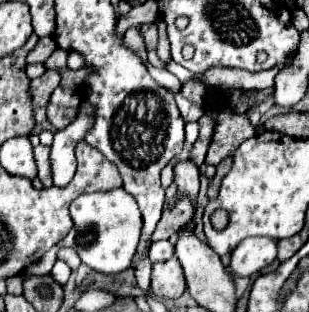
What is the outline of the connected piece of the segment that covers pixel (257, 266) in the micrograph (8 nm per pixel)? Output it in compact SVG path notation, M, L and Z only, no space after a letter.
M246 238L230 256L230 272L234 276L254 276L276 260L276 240Z

